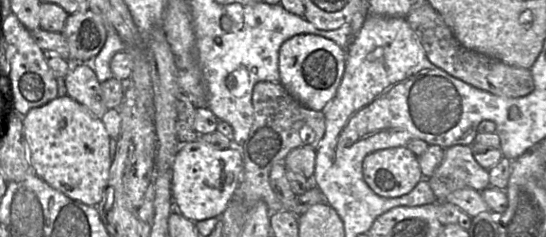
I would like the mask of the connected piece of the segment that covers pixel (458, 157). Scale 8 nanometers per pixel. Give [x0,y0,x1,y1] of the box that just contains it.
[427,145,490,201]

